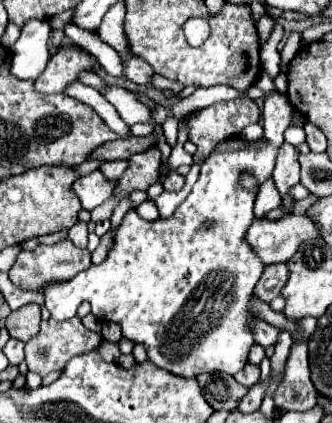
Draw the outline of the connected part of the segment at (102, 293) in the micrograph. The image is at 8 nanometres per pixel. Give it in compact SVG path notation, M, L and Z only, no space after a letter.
M266 70L260 72L254 86L258 86L266 94L262 108L264 144L256 146L256 142L248 142L246 148L238 150L220 150L216 146L210 152L208 160L200 166L200 178L194 184L192 192L170 218L156 218L148 222L140 218L136 210L130 210L116 232L114 250L102 264L90 266L72 280L50 282L42 288L46 296L46 306L54 320L74 318L80 302L88 300L96 318L116 322L122 328L124 338L134 344L142 344L148 352L150 362L162 370L168 370L170 374L192 378L206 372L224 372L234 376L246 366L250 348L256 342L248 328L250 320L254 318L254 286L264 272L264 264L244 240L248 226L254 222L256 192L244 188L240 184L240 178L242 174L252 174L256 178L256 188L260 188L272 176L278 150L284 144L282 134L290 126L294 110L288 98L276 92L276 86Z

